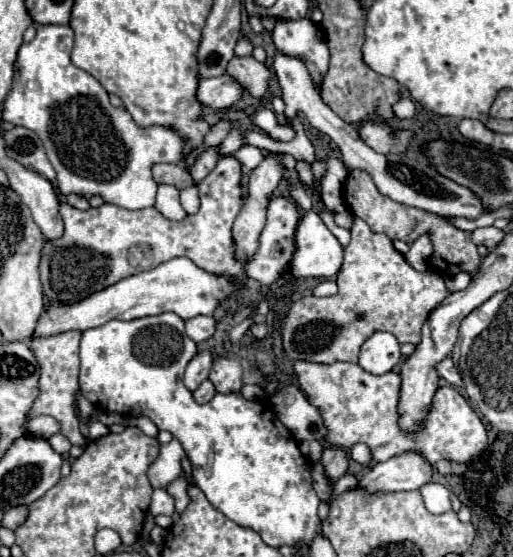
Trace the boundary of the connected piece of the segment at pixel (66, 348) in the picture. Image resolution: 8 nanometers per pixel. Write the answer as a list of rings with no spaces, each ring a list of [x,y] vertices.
[[[67,331],[49,339],[33,339],[31,341],[31,351],[35,353],[39,367],[41,367],[41,377],[39,377],[39,397],[33,401],[31,411],[29,411],[29,419],[37,417],[37,415],[51,415],[61,423],[61,435],[65,435],[73,445],[81,445],[85,443],[85,437],[79,431],[79,419],[75,415],[75,395],[79,393],[79,339],[81,333],[79,331]]]

